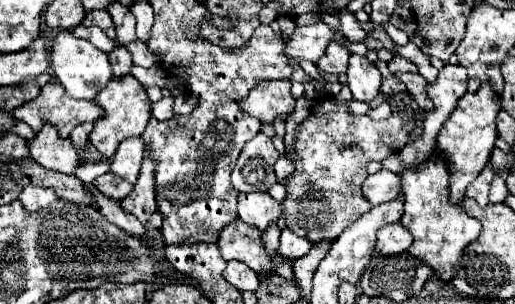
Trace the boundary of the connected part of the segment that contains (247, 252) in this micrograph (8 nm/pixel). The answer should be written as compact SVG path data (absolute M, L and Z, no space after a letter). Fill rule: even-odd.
M239 218L221 230L217 244L225 260L241 260L259 276L271 274L275 264L287 262L293 266L297 262L295 258L285 258L281 254L267 256L263 246L263 230L249 226Z

